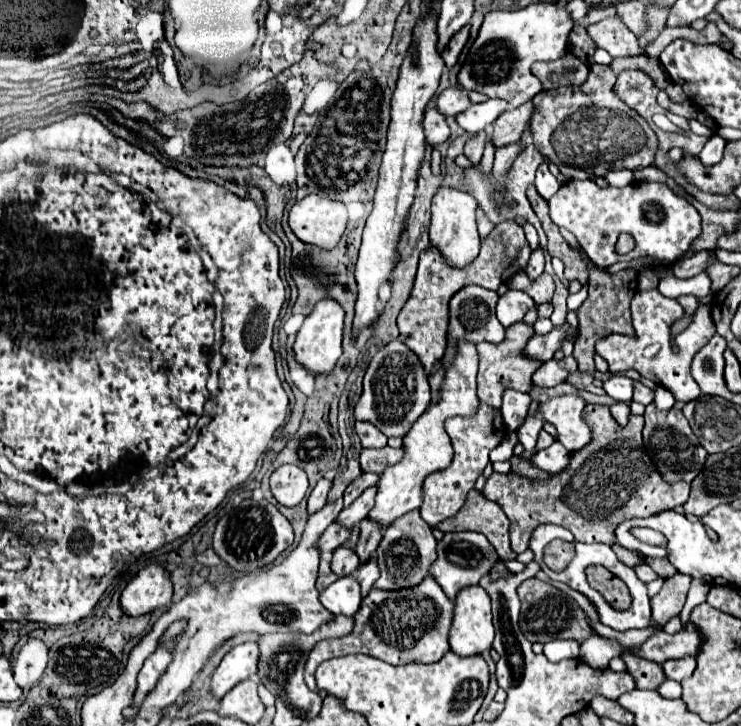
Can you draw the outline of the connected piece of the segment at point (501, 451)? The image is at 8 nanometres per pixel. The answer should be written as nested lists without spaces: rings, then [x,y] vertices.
[[[509,431],[507,439],[503,439],[503,443],[499,443],[499,447],[495,447],[491,451],[491,461],[507,461],[507,459],[511,459],[515,443],[517,443],[517,435],[513,431]]]

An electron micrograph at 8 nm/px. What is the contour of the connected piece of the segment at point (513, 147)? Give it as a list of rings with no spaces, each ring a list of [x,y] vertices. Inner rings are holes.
[[[511,143],[507,147],[499,147],[495,153],[495,165],[493,171],[495,175],[503,175],[505,169],[509,169],[509,165],[515,161],[515,157],[521,153],[521,143]]]

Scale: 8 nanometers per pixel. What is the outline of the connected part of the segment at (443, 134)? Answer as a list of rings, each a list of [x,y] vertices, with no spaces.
[[[427,107],[425,119],[423,119],[423,127],[425,127],[427,143],[431,147],[449,139],[449,125],[447,125],[445,117],[435,107]]]

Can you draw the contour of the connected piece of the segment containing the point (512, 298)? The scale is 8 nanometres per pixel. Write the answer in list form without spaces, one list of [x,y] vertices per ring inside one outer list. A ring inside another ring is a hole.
[[[507,291],[497,301],[497,319],[503,327],[509,327],[525,317],[529,309],[533,309],[537,303],[525,293],[525,291]]]

